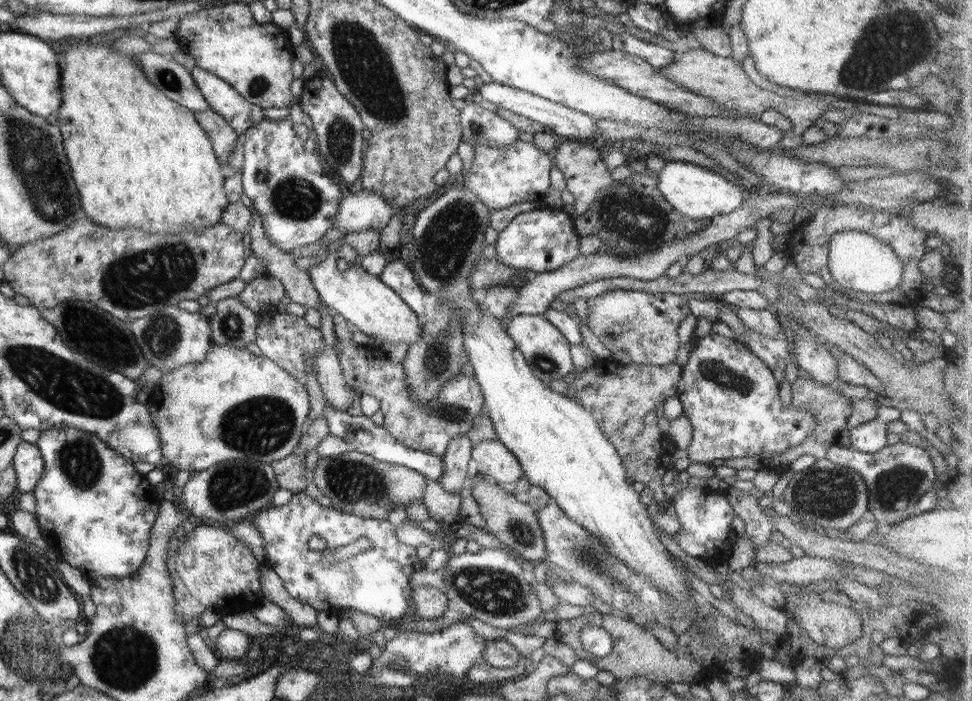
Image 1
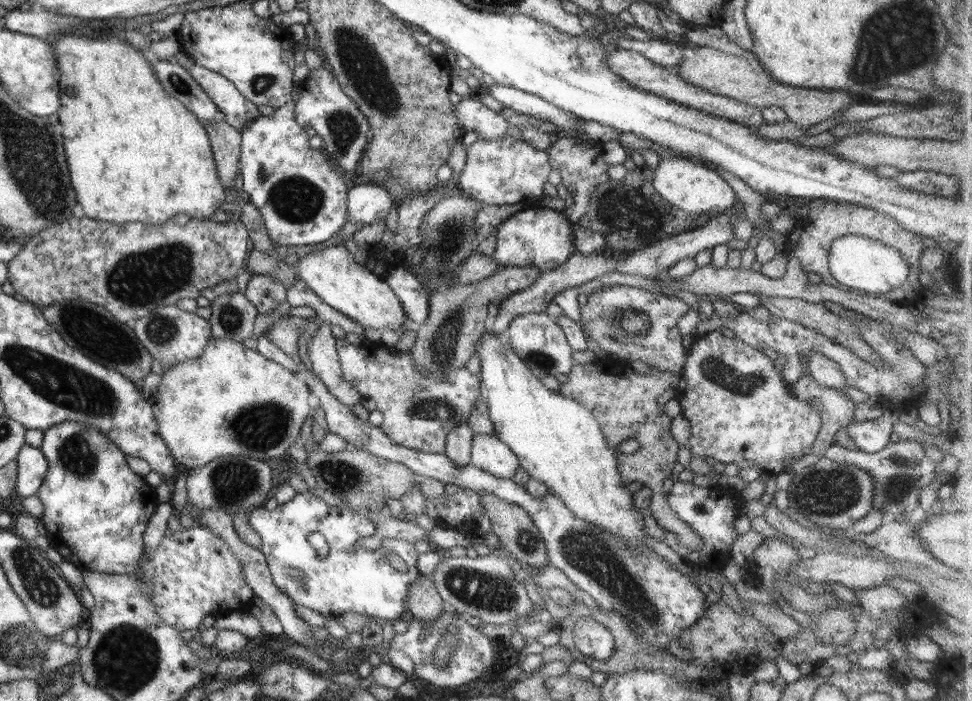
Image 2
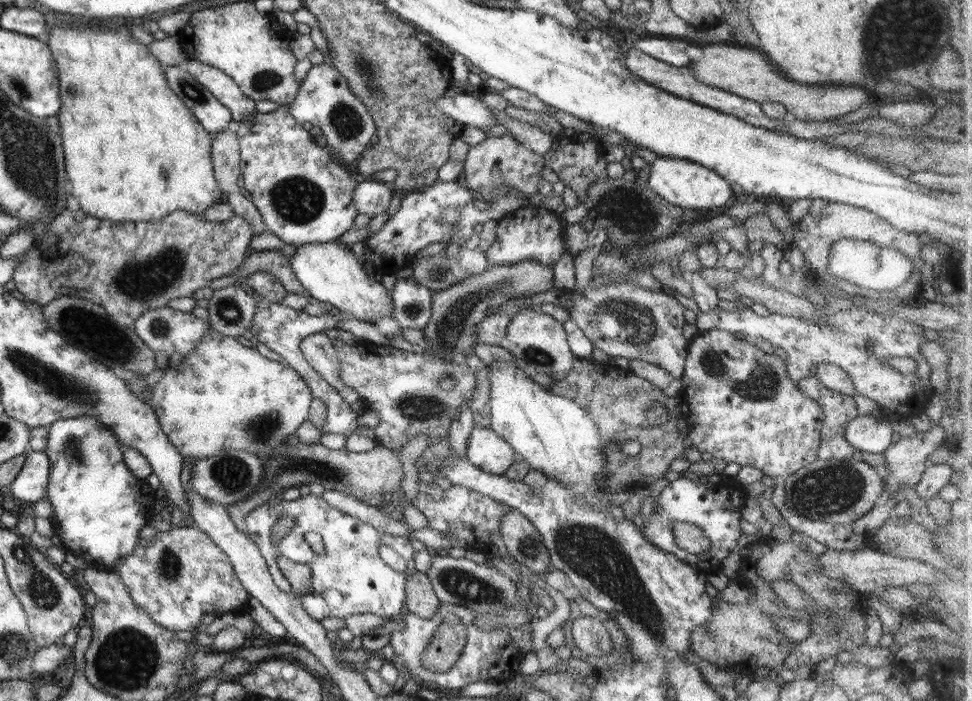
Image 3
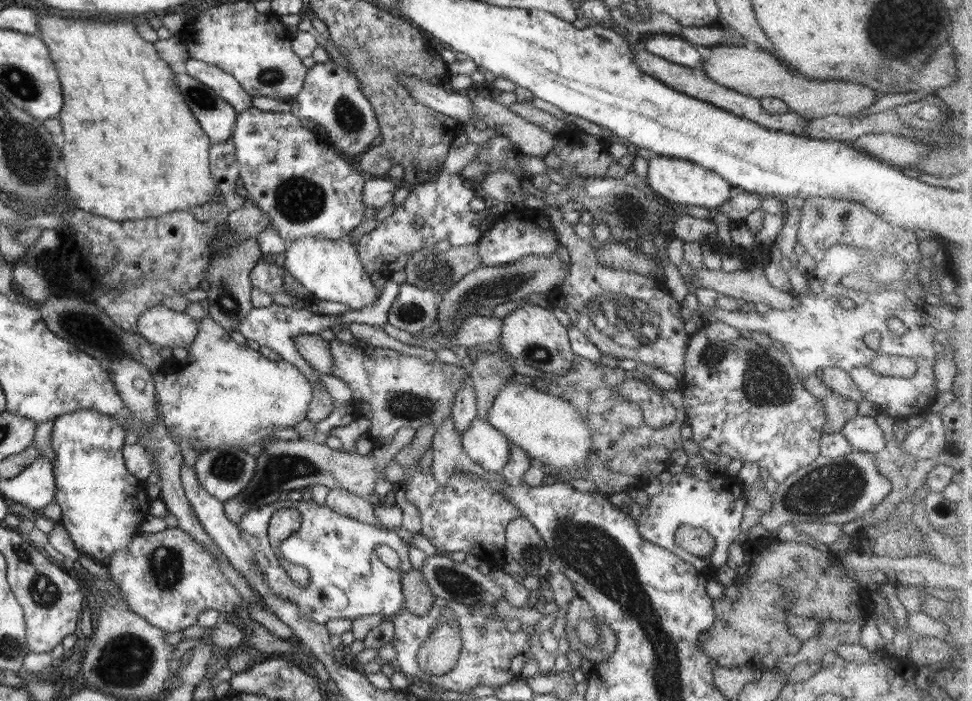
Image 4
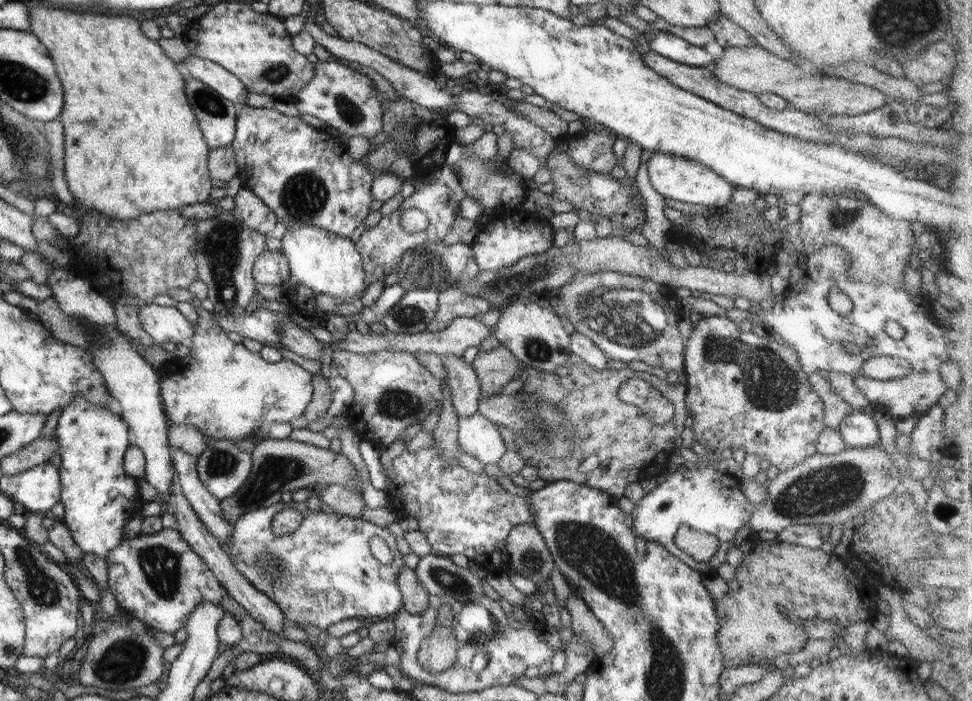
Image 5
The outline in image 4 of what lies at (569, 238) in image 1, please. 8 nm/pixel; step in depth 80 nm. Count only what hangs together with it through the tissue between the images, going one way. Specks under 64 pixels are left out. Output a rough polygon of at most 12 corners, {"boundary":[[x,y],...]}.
{"boundary":[[544,208],[495,215],[476,244],[483,266],[552,257],[559,239]]}

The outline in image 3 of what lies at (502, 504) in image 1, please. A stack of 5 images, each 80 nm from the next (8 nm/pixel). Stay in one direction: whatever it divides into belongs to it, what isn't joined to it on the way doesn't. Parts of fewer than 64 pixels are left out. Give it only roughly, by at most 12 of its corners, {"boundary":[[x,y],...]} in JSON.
{"boundary":[[519,510],[502,515],[506,550],[536,574],[548,572],[549,552]]}

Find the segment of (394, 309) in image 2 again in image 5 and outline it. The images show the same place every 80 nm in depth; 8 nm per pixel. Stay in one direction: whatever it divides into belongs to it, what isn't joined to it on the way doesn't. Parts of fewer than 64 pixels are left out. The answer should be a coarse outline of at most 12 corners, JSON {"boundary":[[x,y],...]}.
{"boundary":[[286,227],[289,275],[340,300],[367,291],[354,238]]}

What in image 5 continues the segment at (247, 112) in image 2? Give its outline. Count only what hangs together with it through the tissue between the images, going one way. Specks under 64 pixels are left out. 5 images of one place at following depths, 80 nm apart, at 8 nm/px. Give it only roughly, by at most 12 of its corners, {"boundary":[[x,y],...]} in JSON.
{"boundary":[[192,55],[188,76],[238,107],[249,91],[216,62]]}

